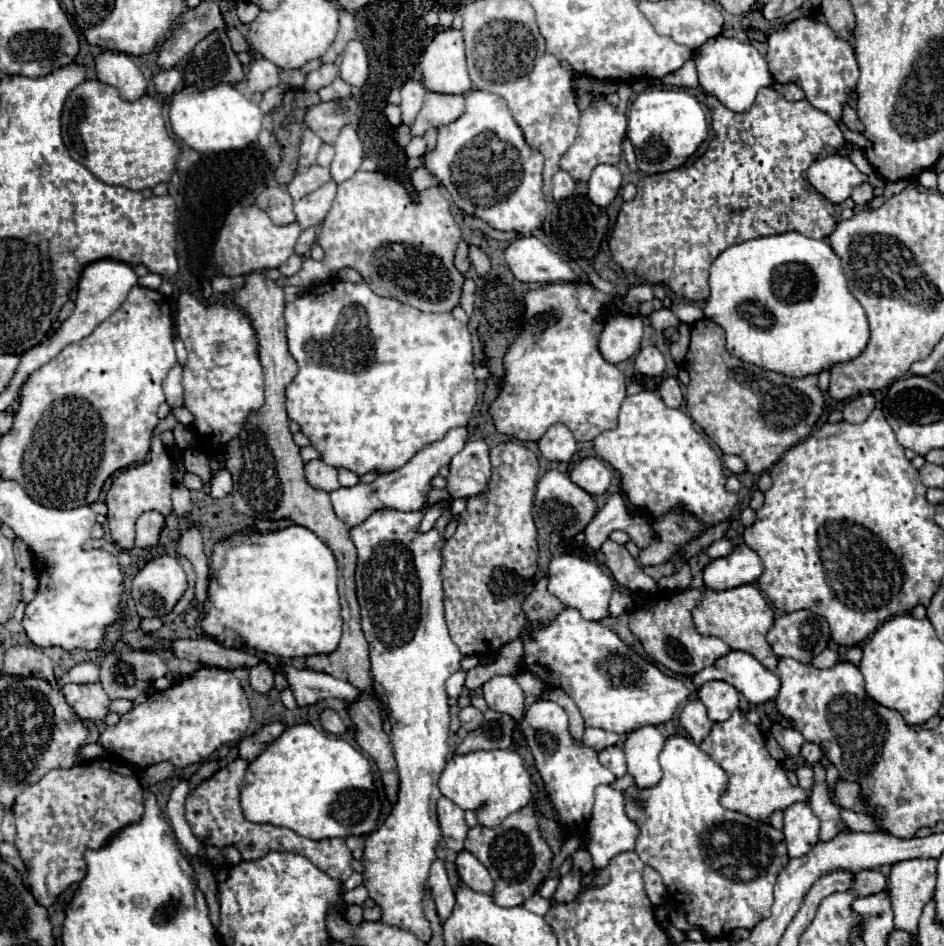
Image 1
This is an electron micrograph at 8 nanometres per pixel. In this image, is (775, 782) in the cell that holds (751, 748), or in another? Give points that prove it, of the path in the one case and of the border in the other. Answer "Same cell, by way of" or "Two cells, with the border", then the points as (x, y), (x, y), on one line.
Same cell, by way of (771, 783)

